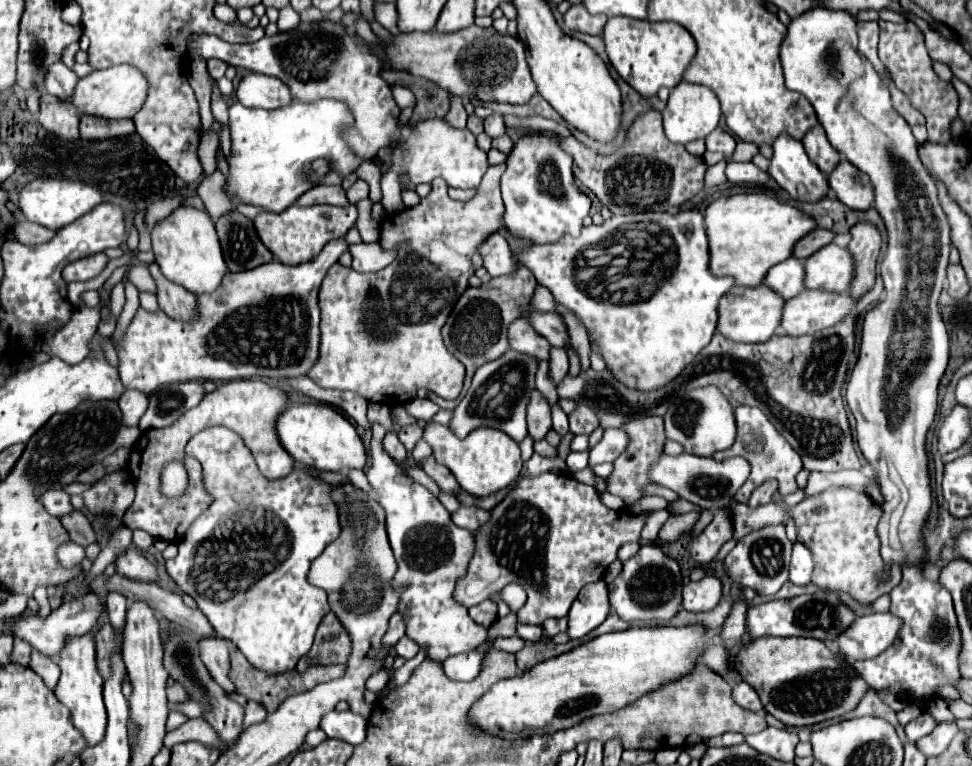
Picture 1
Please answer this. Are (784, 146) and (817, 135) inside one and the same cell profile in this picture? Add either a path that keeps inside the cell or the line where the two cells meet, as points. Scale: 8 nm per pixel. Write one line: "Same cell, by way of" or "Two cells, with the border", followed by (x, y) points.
Two cells, with the border (802, 141), (808, 158), (810, 158), (810, 160), (814, 162), (814, 164), (816, 164), (816, 166), (825, 175), (827, 175)

